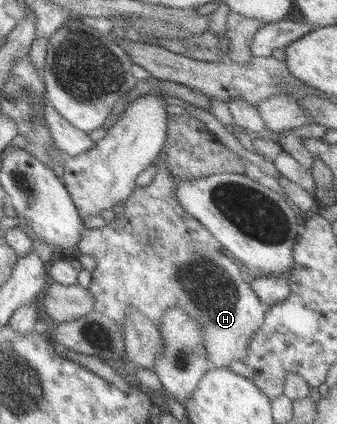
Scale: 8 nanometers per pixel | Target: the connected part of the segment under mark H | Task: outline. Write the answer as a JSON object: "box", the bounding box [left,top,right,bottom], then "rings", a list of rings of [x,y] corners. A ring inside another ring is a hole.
{"box":[76,161,268,368],"rings":[[[154,161],[153,164],[155,172],[150,183],[147,183],[144,187],[137,187],[134,189],[133,192],[125,199],[122,211],[118,210],[112,219],[106,219],[106,222],[102,223],[102,227],[98,227],[98,229],[82,230],[80,240],[76,242],[76,249],[78,249],[82,255],[89,255],[92,257],[96,263],[96,268],[91,273],[92,279],[90,280],[90,284],[87,288],[88,294],[92,296],[92,310],[112,320],[112,322],[116,324],[117,329],[119,329],[120,334],[122,334],[122,322],[124,322],[124,314],[126,314],[128,310],[134,310],[138,312],[138,314],[142,314],[142,316],[148,318],[148,320],[150,320],[150,322],[152,322],[152,324],[158,329],[160,326],[160,320],[162,320],[162,314],[164,314],[168,308],[176,306],[176,308],[180,308],[182,312],[186,313],[186,316],[192,318],[192,320],[201,327],[201,346],[205,351],[208,367],[226,368],[229,362],[232,360],[240,361],[241,357],[245,354],[246,344],[252,337],[253,333],[258,329],[258,327],[260,327],[260,324],[262,324],[264,314],[266,314],[268,306],[261,303],[257,299],[256,295],[252,293],[253,291],[250,289],[249,283],[246,283],[246,281],[242,279],[242,273],[238,271],[238,265],[236,265],[236,263],[232,263],[232,259],[224,253],[224,249],[222,249],[222,247],[214,240],[214,237],[212,237],[212,235],[202,227],[201,223],[198,223],[198,221],[196,221],[196,219],[194,219],[190,214],[187,214],[186,211],[182,209],[182,206],[177,202],[174,195],[177,181],[174,175],[170,173],[166,163]]]}

